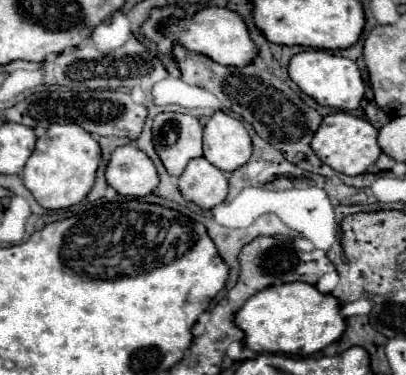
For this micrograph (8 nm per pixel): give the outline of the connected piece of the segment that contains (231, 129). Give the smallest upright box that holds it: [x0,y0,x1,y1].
[203,112,253,172]

